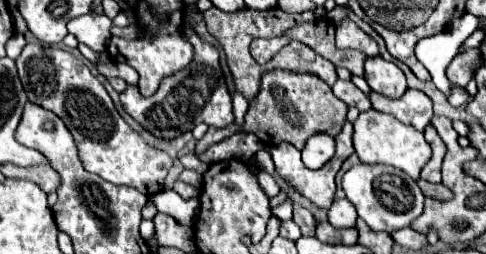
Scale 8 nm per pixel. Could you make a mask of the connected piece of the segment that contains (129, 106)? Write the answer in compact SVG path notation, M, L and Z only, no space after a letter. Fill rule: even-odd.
M184 25L182 35L194 45L194 59L184 71L178 71L166 77L160 83L160 89L150 97L142 95L140 89L134 85L128 85L126 91L120 93L120 103L124 111L134 121L142 123L142 127L158 139L176 139L182 133L192 131L196 123L206 123L206 125L222 129L234 121L232 97L224 83L218 49L204 43L188 25Z

